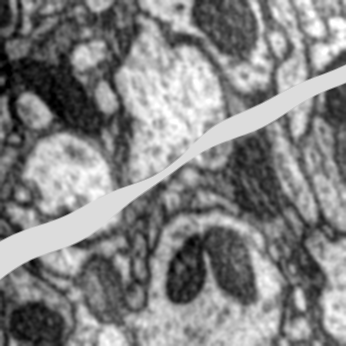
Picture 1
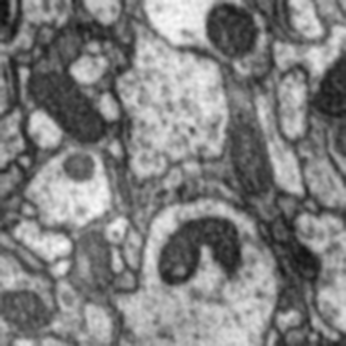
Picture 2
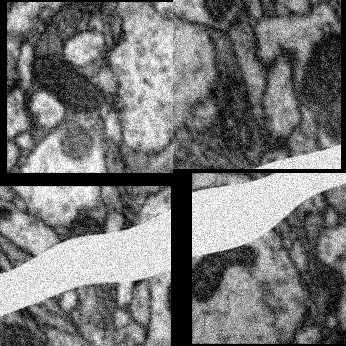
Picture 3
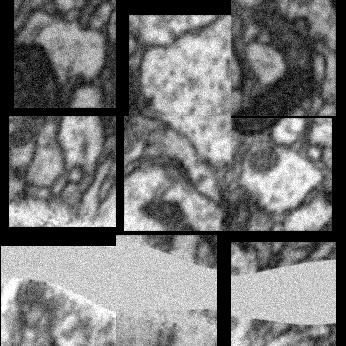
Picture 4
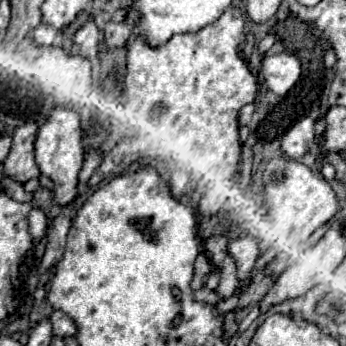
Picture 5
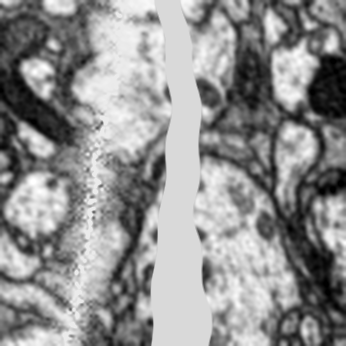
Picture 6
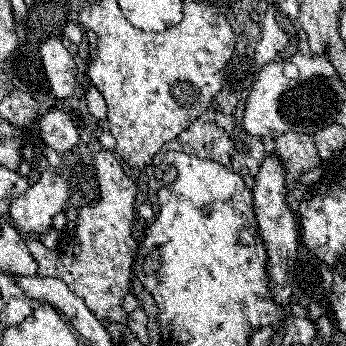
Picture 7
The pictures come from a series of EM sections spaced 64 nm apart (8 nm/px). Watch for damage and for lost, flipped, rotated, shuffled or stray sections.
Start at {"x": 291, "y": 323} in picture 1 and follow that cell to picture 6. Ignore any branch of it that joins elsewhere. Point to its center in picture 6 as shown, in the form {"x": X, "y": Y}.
{"x": 290, "y": 325}

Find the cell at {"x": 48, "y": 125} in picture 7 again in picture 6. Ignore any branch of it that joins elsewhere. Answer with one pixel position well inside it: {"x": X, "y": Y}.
{"x": 40, "y": 147}

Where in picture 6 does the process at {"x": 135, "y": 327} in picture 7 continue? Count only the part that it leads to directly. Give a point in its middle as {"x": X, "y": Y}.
{"x": 120, "y": 304}

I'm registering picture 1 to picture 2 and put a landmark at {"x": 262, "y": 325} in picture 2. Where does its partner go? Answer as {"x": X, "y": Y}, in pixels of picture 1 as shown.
{"x": 268, "y": 337}

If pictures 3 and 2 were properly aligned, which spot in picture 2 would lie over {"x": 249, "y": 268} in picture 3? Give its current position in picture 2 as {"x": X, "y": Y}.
{"x": 224, "y": 244}

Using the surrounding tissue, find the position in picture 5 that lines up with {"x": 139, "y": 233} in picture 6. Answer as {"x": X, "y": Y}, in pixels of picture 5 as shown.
{"x": 191, "y": 235}

